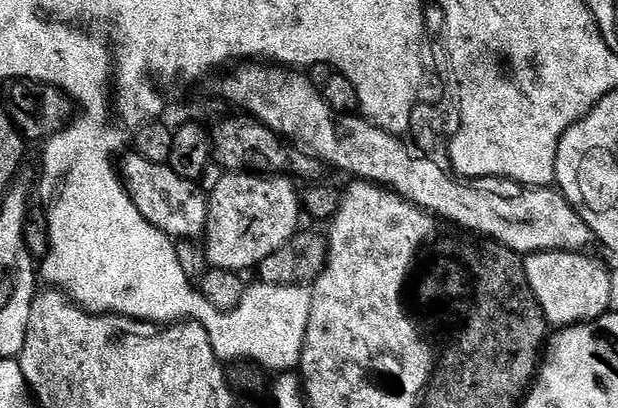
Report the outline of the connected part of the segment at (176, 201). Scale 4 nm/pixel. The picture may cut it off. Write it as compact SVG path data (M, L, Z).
M134 151L126 152L121 160L119 163L120 176L127 189L127 193L130 194L134 206L141 211L141 215L145 216L147 222L153 223L154 226L157 226L167 236L175 239L180 239L179 237L195 237L198 233L200 236L206 230L209 197L205 189L203 193L202 184L177 175L169 163L155 163L155 167L151 167L151 160L145 159L144 156Z

